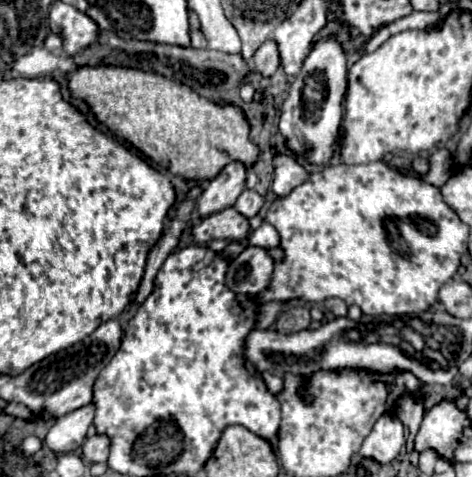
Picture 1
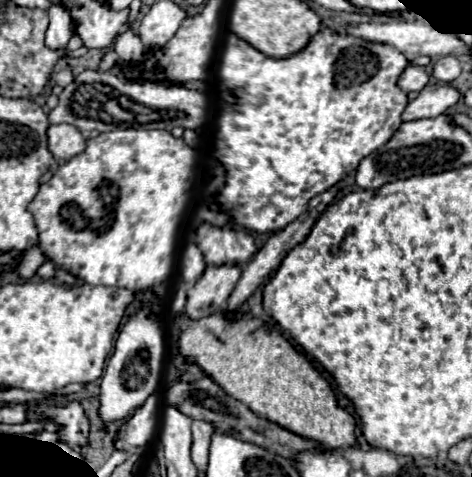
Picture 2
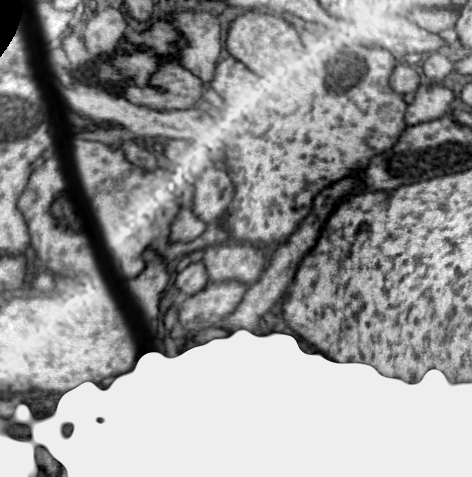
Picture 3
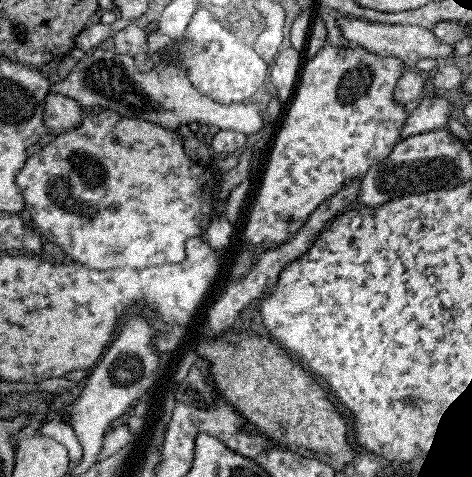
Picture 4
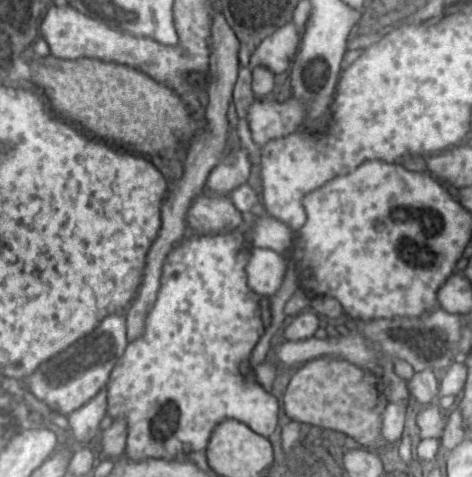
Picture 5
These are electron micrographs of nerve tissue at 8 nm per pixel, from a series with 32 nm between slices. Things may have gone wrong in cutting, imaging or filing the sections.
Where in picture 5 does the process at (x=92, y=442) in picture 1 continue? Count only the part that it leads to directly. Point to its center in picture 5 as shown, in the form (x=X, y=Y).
(x=115, y=439)

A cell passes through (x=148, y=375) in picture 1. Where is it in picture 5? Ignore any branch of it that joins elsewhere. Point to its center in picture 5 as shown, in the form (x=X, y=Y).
(x=190, y=370)

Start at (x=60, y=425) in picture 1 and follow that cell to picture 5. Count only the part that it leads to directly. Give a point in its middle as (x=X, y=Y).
(x=84, y=423)

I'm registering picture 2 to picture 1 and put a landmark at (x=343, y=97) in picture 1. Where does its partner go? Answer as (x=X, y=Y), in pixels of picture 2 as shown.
(x=109, y=351)

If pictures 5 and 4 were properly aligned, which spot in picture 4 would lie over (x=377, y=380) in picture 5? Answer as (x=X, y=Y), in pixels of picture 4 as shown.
(x=174, y=64)

